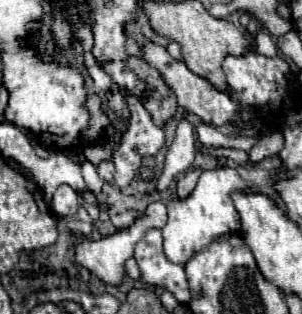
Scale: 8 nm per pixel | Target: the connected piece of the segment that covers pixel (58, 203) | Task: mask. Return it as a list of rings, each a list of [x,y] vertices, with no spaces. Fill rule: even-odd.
[[[69,185],[57,187],[57,191],[55,191],[53,199],[51,199],[51,209],[59,217],[75,215],[79,211],[79,193],[75,189],[71,189]]]

